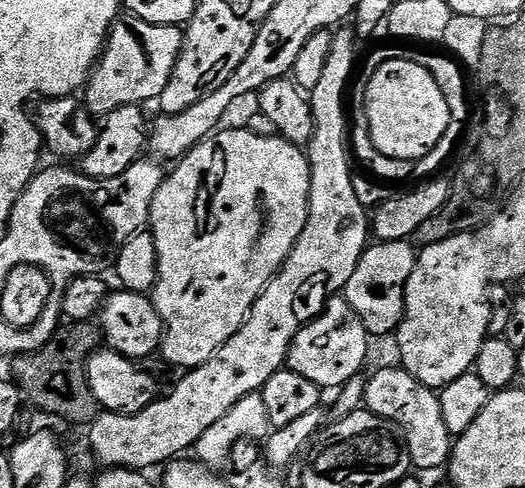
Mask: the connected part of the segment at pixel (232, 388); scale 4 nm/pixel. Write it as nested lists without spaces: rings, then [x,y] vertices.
[[[341,26],[333,32],[333,41],[331,42],[331,54],[327,58],[327,66],[323,69],[323,79],[318,82],[317,85],[311,89],[311,95],[309,96],[309,104],[313,108],[313,139],[309,141],[307,145],[307,155],[309,158],[309,217],[307,218],[307,226],[303,226],[303,234],[299,234],[297,244],[291,250],[291,254],[286,258],[284,266],[278,270],[273,276],[272,282],[268,284],[265,289],[259,294],[259,298],[253,303],[253,309],[249,312],[249,317],[243,322],[243,326],[239,329],[225,343],[222,348],[216,352],[211,358],[207,358],[207,362],[203,362],[197,368],[190,368],[184,373],[185,376],[169,393],[162,395],[160,398],[153,401],[151,406],[147,406],[147,410],[143,410],[139,414],[131,414],[130,416],[124,416],[123,414],[115,414],[114,412],[102,411],[95,419],[93,423],[88,425],[87,432],[89,432],[89,444],[93,447],[93,452],[97,455],[97,460],[106,469],[110,468],[131,468],[134,470],[150,470],[156,464],[160,466],[168,465],[170,462],[178,459],[182,454],[188,453],[195,444],[199,442],[199,438],[206,434],[207,430],[224,417],[239,401],[243,398],[247,398],[248,395],[253,393],[260,393],[264,388],[265,383],[272,378],[276,372],[282,371],[286,367],[289,358],[289,348],[293,344],[294,338],[297,336],[297,332],[309,321],[321,315],[325,310],[325,305],[330,300],[334,299],[346,286],[347,282],[351,278],[351,274],[355,274],[355,266],[359,266],[359,258],[364,254],[367,245],[371,240],[371,216],[365,208],[361,205],[361,196],[357,193],[357,188],[353,185],[353,168],[349,165],[349,156],[351,160],[351,128],[347,123],[345,125],[345,116],[347,120],[347,89],[349,87],[349,80],[353,77],[353,66],[357,62],[359,55],[359,47],[353,41],[355,32],[352,27]]]

